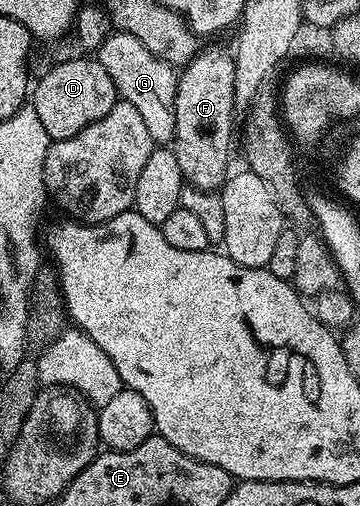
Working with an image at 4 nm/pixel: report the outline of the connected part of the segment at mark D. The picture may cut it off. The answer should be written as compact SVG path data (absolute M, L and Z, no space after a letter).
M76 55L73 61L60 61L53 69L48 69L40 77L40 82L35 82L34 88L30 93L30 108L38 111L38 119L42 123L42 127L46 127L46 135L52 141L65 141L74 135L78 135L78 131L82 131L86 127L90 127L90 123L94 123L98 119L102 119L102 115L106 115L110 111L110 107L114 107L118 100L118 94L114 83L110 79L110 75L106 75L106 67L102 67L99 60L90 58L88 55Z

